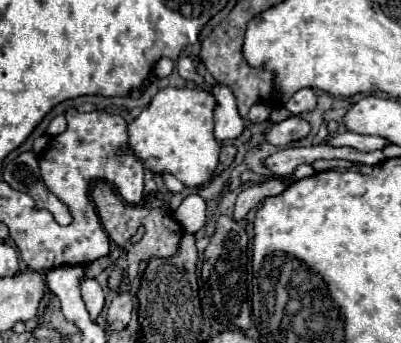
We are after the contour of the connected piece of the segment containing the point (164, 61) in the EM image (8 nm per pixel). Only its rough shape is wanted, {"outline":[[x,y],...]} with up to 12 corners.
{"outline":[[161,57],[153,73],[157,77],[167,77],[173,71],[173,61]]}

